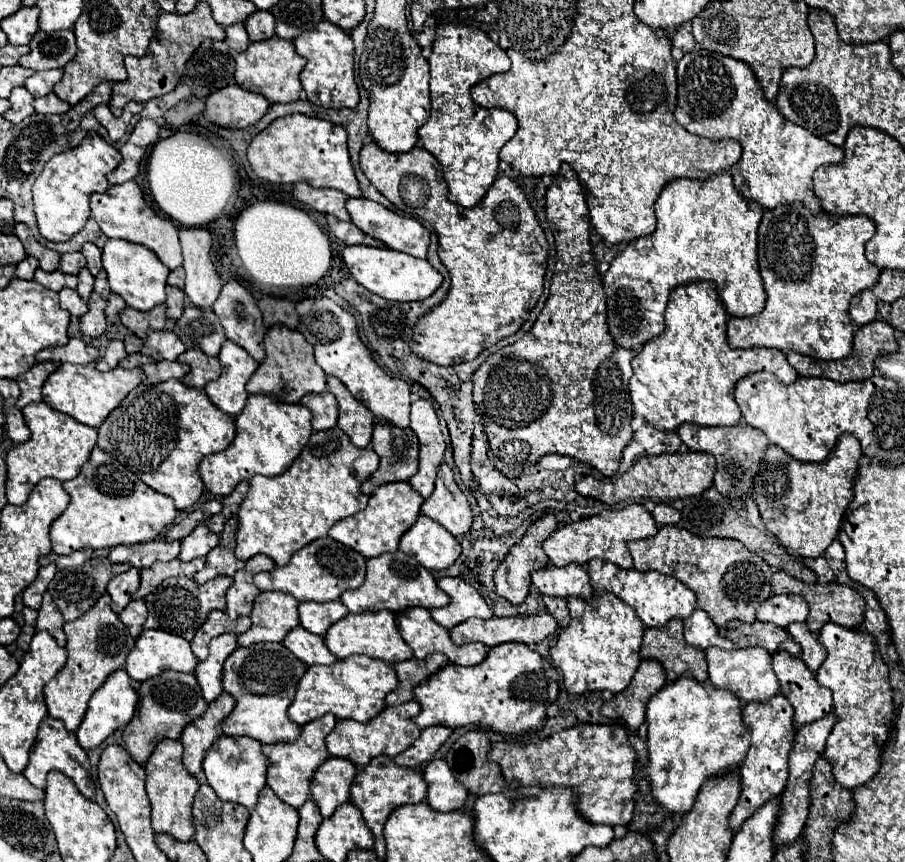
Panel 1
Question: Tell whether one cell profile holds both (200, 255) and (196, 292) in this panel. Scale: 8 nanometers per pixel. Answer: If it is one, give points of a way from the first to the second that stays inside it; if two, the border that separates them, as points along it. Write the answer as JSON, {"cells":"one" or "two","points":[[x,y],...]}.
{"cells":"one","points":[[200,275]]}

